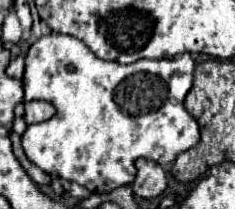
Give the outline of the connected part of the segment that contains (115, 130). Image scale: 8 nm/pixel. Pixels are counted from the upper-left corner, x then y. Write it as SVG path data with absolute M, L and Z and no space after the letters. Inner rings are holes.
M60 33L40 37L26 55L22 77L24 101L50 101L56 107L56 115L44 123L28 125L22 135L24 153L50 177L76 181L92 193L108 193L130 185L136 177L136 159L146 157L166 165L200 141L198 123L184 109L184 97L192 87L192 73L194 61L188 53L174 59L140 59L122 65L96 57L76 37ZM134 73L154 73L168 89L166 101L162 101L154 113L126 117L118 105L114 105L118 81Z

